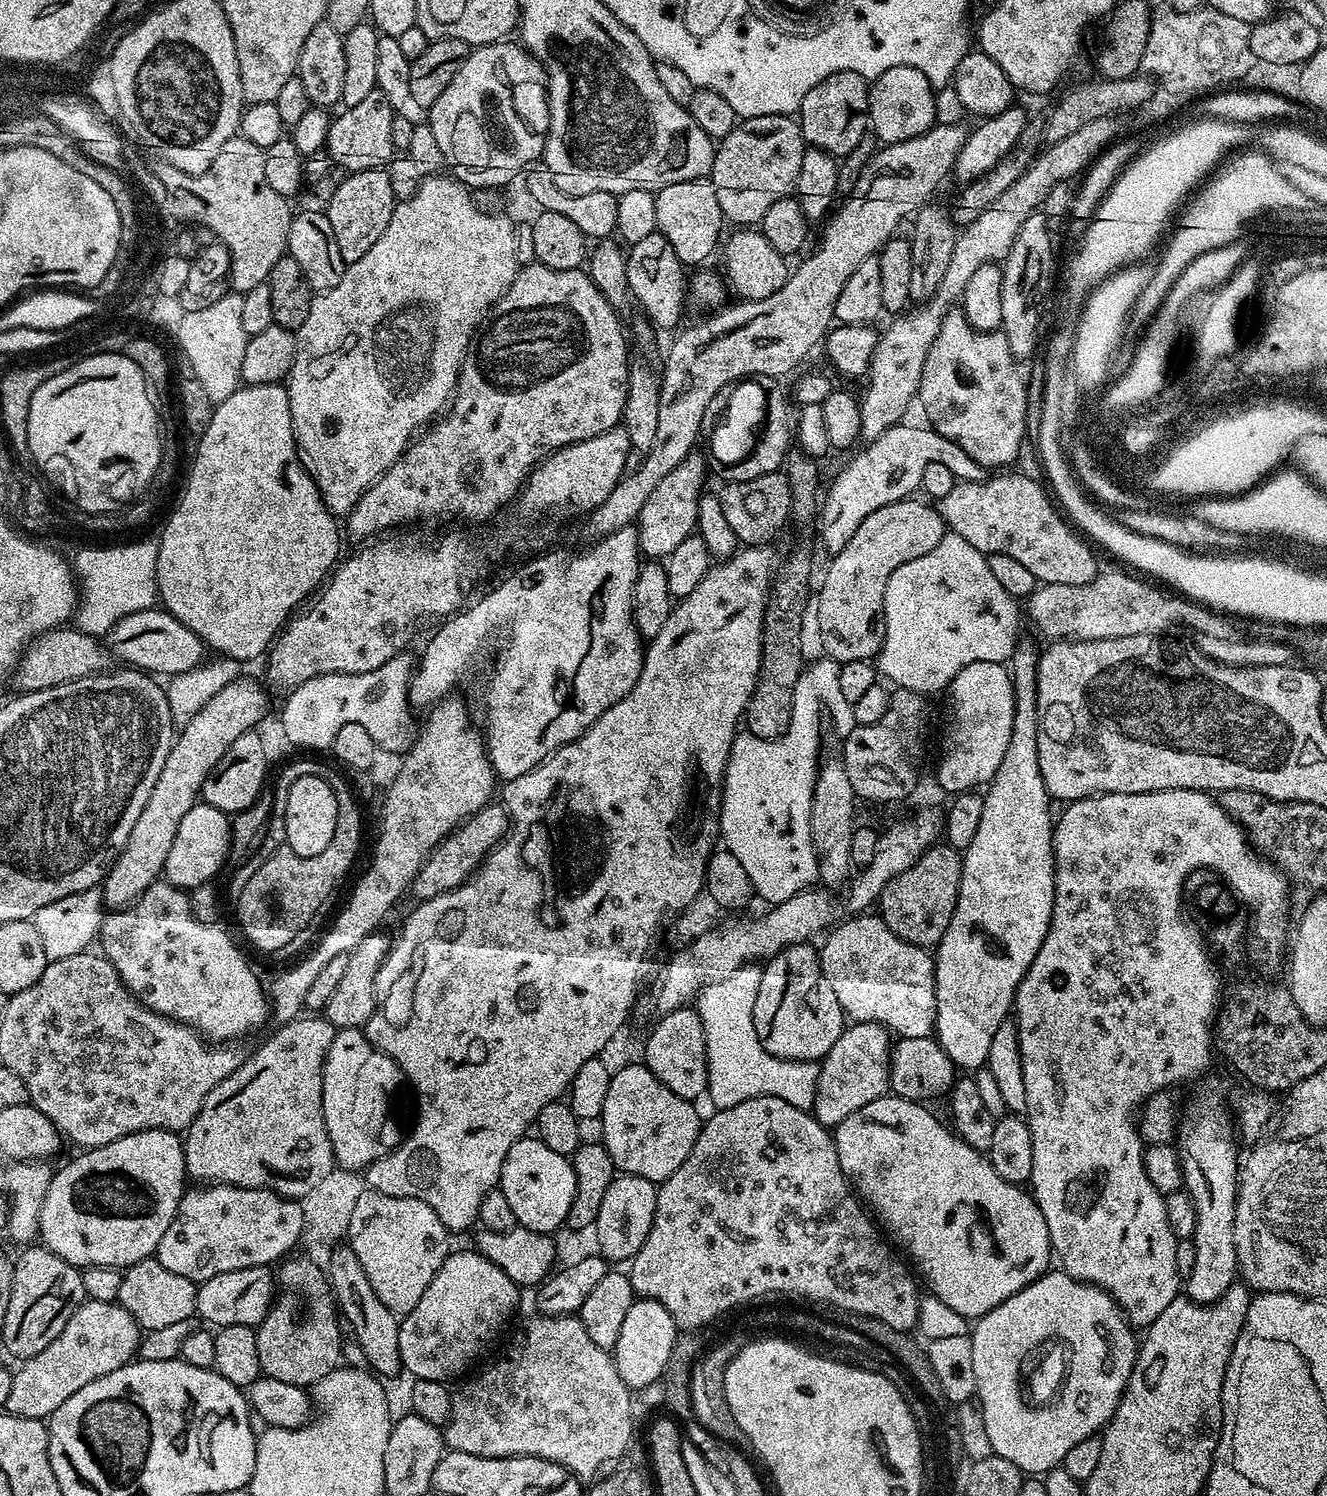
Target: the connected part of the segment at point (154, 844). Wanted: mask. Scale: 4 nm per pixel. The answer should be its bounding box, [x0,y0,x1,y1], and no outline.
[102,678,268,909]

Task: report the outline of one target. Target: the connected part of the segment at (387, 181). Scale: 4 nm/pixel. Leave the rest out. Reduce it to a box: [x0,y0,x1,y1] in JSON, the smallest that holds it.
[326,168,398,265]

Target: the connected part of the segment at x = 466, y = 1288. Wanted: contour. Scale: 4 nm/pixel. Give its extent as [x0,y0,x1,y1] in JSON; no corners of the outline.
[398,1251,520,1381]

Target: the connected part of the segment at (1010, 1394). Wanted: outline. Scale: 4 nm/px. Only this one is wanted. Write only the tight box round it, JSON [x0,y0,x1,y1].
[970,1270,1138,1474]

